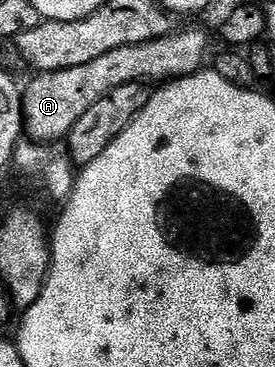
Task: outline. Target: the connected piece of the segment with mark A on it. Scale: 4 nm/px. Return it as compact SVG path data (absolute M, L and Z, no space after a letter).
M184 28L181 32L180 29L173 30L170 35L157 40L127 44L118 50L110 50L110 54L102 54L94 62L87 62L83 66L33 75L33 80L22 88L23 131L29 141L55 145L63 141L74 122L78 122L78 118L82 118L82 114L86 114L86 110L98 102L98 98L106 98L110 90L127 84L147 82L156 86L161 82L175 82L201 71L207 56L207 34L200 28Z

